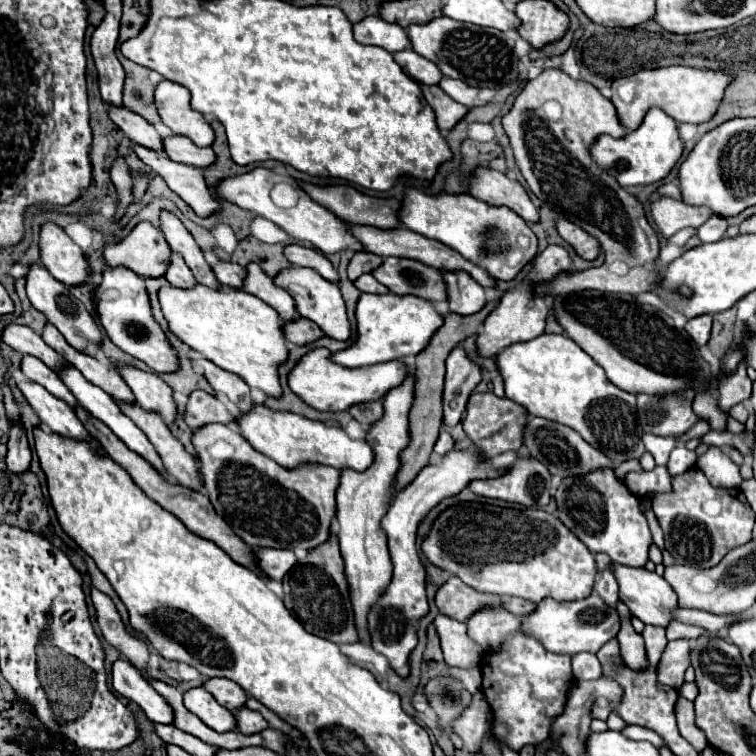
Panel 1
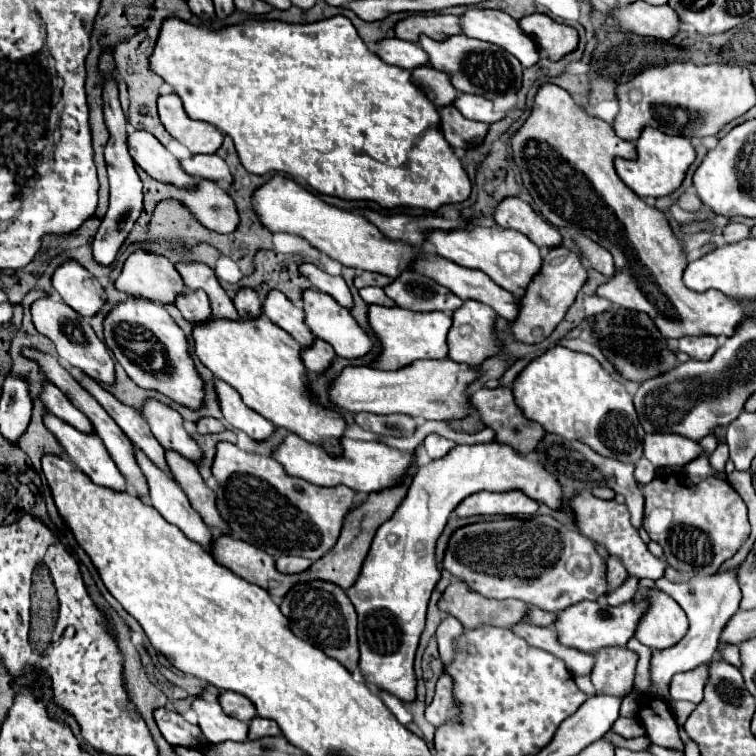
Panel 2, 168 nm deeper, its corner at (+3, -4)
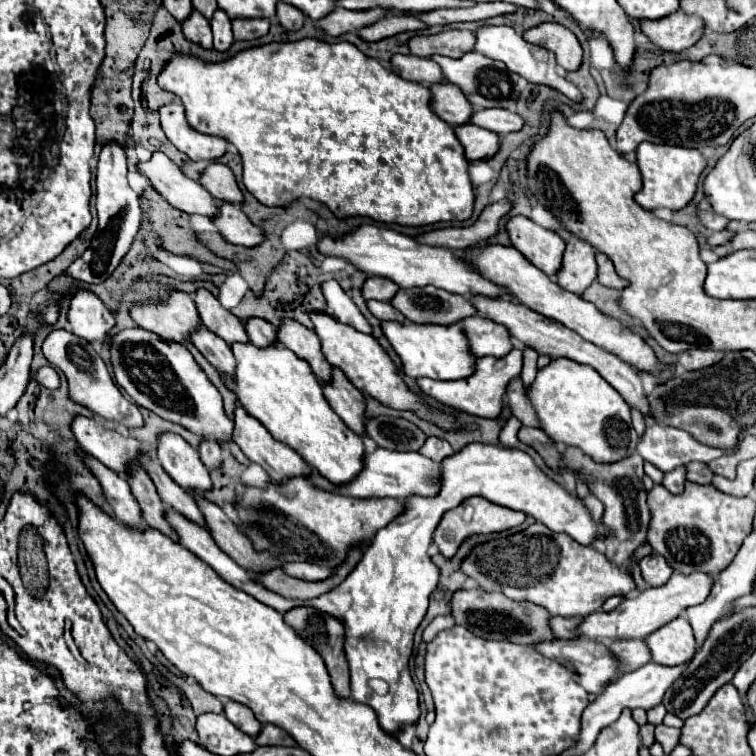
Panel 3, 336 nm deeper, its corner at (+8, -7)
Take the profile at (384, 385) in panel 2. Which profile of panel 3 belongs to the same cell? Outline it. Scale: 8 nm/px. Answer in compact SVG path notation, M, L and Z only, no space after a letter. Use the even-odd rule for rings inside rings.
M512 350L510 354L506 354L504 358L476 358L474 362L474 374L470 374L468 378L460 378L460 380L448 380L448 382L440 382L440 380L432 380L432 378L418 378L416 384L420 386L420 390L434 398L436 402L456 408L460 412L472 414L472 416L480 416L480 418L498 418L500 410L502 410L502 402L504 402L504 392L506 392L506 384L520 376L522 370L522 352L520 350Z

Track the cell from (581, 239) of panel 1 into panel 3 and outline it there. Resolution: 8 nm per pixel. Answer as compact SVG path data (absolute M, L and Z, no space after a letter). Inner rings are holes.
M596 252L596 264L598 264L598 282L608 286L608 288L624 288L626 286L626 280L622 280L616 272L614 272L614 266L610 262L610 258L602 252Z

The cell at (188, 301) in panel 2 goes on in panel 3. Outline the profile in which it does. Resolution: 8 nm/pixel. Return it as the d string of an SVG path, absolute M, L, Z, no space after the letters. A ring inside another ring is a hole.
M204 324L198 326L198 330L190 336L192 344L204 354L204 358L220 372L232 372L234 370L234 356L230 346L224 344L224 340L220 340L216 334L210 334L210 330L206 330Z

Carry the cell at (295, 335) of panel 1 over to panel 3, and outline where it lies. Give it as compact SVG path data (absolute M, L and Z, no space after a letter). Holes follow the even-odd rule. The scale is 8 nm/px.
M332 366L332 380L322 382L322 388L326 400L330 402L334 412L346 422L346 426L356 434L364 434L364 400L360 390L352 386L346 374L342 374L340 368Z

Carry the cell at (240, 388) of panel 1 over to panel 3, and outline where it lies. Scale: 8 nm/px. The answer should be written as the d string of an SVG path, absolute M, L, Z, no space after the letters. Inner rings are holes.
M242 406L234 408L234 430L232 430L232 440L240 446L240 450L256 464L260 464L272 482L284 482L286 478L292 476L306 476L312 472L312 468L302 460L302 456L298 456L290 446L274 440L270 436L270 432L250 414L246 414L246 410L242 410Z

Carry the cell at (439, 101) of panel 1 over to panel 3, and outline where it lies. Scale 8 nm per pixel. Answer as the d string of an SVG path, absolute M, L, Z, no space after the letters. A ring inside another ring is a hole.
M462 124L462 126L454 126L456 138L460 140L464 154L470 162L478 162L478 160L486 160L490 156L494 156L498 152L498 134L478 128L474 124Z

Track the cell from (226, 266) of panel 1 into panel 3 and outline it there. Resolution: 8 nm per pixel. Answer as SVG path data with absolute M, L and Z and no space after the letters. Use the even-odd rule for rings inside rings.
M246 318L244 328L248 332L250 342L254 342L258 346L268 346L268 344L276 342L276 328L262 318Z

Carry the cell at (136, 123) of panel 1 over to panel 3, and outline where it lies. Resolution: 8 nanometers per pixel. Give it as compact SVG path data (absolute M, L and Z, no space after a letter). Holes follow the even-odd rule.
M152 152L148 160L138 160L136 168L150 180L152 188L174 208L208 218L218 212L218 204L210 196L210 192L186 174L182 174L182 170L166 154Z

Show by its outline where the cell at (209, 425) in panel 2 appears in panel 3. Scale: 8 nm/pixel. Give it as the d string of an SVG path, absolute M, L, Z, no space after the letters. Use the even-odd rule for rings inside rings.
M204 438L204 440L200 442L200 446L198 446L198 452L200 452L202 462L204 462L208 468L220 466L222 450L220 450L220 444L218 444L214 438Z

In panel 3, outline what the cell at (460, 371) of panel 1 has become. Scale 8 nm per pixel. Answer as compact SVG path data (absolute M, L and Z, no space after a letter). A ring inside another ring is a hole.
M470 316L462 320L462 326L470 344L470 352L474 356L502 358L514 348L508 330L502 324L496 324L488 318Z

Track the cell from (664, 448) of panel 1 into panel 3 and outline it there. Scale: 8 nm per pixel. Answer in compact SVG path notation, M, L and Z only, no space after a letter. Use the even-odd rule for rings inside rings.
M652 424L646 428L644 436L638 444L638 454L652 462L662 472L670 472L678 466L686 466L690 462L712 462L724 454L732 454L734 450L712 448L694 440L688 432L672 428L672 426L658 426Z

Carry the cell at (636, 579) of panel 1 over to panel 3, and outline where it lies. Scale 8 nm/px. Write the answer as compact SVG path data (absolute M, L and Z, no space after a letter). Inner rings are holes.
M682 616L674 618L674 622L670 622L670 624L654 630L654 634L650 634L644 642L650 648L652 660L658 664L664 664L664 666L688 662L696 652L692 628L690 628L688 620Z

